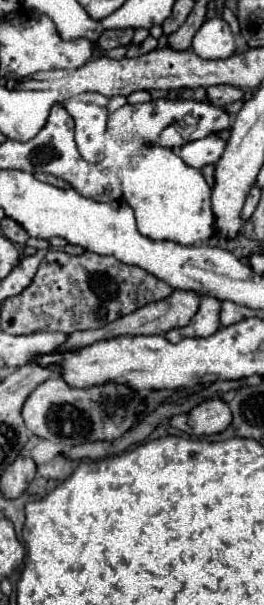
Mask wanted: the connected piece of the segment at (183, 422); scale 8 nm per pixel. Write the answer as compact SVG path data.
M207 400L195 406L187 414L177 414L171 418L171 426L187 432L191 436L219 434L231 424L231 410L223 400Z

